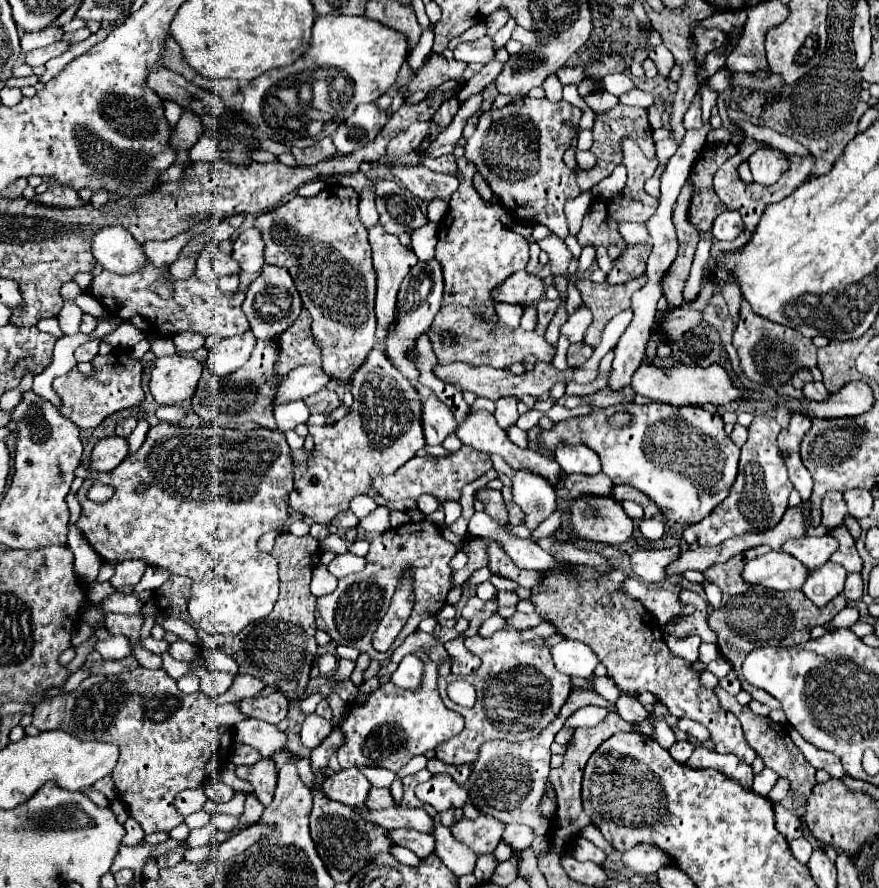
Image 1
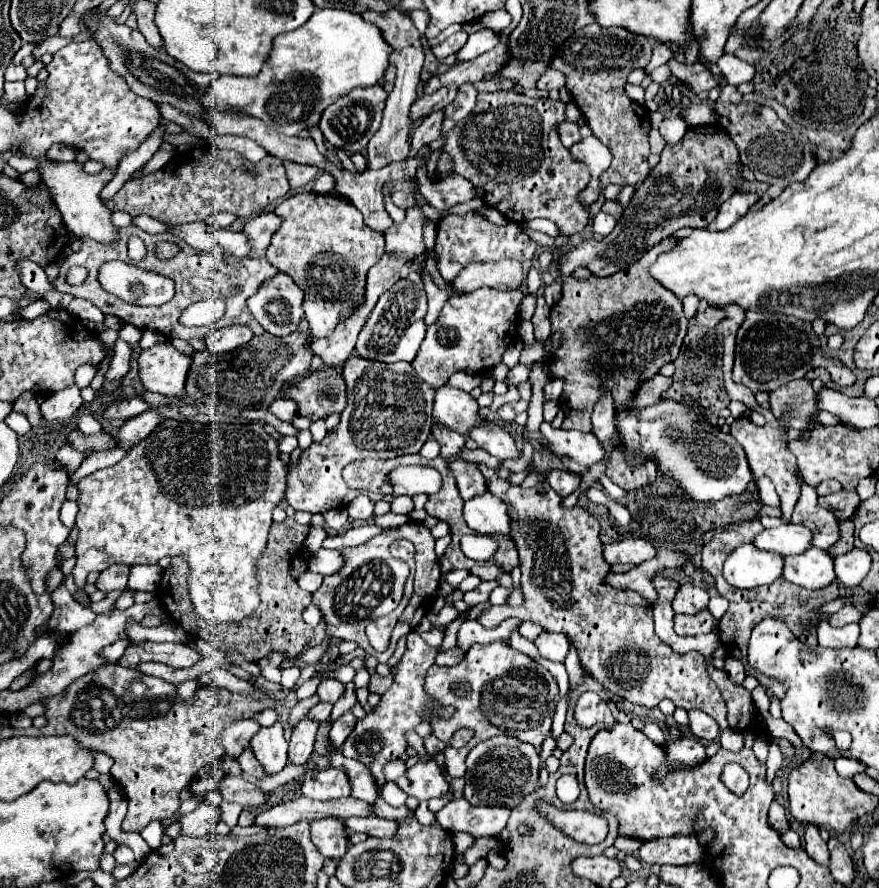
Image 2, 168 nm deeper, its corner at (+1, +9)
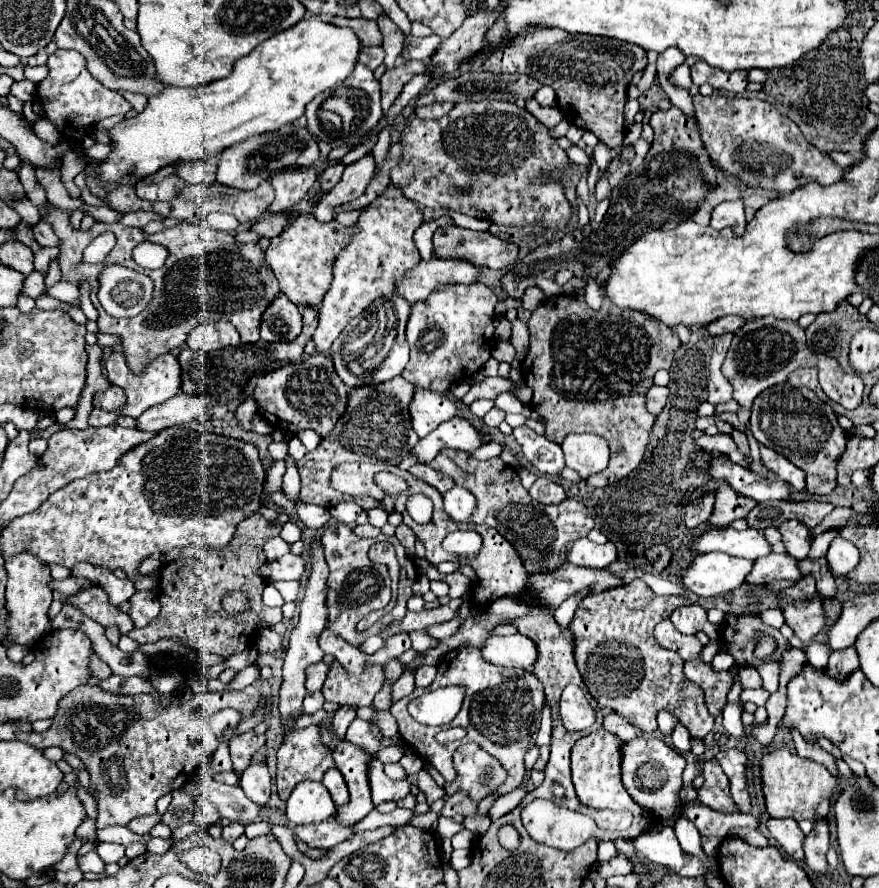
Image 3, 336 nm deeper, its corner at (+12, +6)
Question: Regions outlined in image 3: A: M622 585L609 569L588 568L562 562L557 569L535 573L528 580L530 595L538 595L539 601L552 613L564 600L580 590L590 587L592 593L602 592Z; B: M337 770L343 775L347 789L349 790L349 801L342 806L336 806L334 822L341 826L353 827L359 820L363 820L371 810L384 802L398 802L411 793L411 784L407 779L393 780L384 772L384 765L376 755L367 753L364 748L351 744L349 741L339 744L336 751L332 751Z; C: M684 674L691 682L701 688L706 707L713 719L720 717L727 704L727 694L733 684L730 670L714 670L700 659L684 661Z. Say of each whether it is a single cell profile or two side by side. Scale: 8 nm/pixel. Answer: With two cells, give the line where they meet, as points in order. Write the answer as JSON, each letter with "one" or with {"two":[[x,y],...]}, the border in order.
{"A":"one","B":{"two":[[373,755],[368,762],[365,779],[368,782],[369,794],[375,807]]},"C":"one"}

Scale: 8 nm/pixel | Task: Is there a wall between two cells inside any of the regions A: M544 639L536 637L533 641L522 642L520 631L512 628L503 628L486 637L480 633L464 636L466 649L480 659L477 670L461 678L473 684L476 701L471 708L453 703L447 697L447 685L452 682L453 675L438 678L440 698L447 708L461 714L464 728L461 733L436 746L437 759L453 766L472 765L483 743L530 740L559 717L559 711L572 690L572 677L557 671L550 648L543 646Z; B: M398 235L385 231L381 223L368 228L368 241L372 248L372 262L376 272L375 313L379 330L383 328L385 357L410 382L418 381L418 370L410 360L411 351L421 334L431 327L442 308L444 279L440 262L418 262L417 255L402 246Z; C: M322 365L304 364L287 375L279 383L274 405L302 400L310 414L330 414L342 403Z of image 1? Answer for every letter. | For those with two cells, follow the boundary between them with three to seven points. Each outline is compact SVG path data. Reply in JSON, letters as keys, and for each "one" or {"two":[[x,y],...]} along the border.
{"A":"one","B":{"two":[[417,261],[404,275],[398,285],[395,302],[395,320],[391,327],[384,332]]},"C":{"two":[[331,385],[311,393],[302,400]]}}

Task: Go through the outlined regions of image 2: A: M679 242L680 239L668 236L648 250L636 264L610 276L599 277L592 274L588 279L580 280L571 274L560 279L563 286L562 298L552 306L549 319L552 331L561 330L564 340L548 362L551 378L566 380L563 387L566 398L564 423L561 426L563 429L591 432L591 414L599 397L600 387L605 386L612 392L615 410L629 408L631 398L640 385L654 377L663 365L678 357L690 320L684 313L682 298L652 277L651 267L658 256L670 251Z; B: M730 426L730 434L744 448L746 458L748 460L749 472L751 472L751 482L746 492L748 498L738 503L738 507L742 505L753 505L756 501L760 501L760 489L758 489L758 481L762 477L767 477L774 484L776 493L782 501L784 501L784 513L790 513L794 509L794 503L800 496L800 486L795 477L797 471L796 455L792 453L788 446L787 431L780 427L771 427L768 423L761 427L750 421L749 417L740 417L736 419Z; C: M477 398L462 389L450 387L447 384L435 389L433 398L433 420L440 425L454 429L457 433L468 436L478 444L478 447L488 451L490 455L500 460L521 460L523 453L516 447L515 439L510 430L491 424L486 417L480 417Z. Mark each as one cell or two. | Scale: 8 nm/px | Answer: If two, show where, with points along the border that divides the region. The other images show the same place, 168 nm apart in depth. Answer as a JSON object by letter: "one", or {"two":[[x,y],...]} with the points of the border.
{"A":"one","B":"one","C":{"two":[[491,425],[474,428],[468,435]]}}

